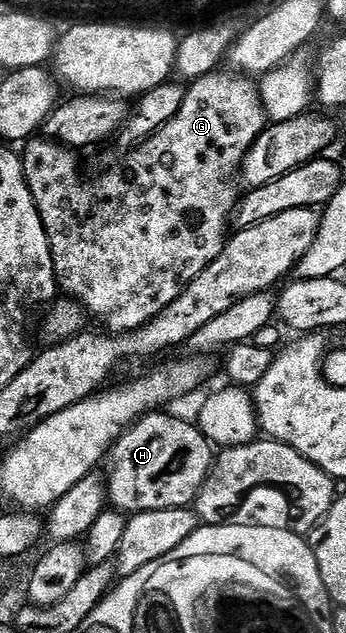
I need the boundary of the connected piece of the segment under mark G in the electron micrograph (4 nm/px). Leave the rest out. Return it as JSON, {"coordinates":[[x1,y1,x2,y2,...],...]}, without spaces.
{"coordinates":[[214,70,199,79,192,81,188,85,188,92,183,98,183,104,179,106,178,113,175,114,157,132,150,134,141,143,130,147,129,152,122,160,117,161,107,172,88,172,81,165,81,160,72,147,58,143,55,140,46,138,33,138,24,145,25,152,20,153,21,165,25,171,25,181,31,190,31,198,39,210,39,218,43,222,43,230,49,239,49,249,53,259,53,274,57,278,58,289,66,297,75,298,77,303,84,306,90,313,102,316,110,324,114,333,133,332,136,328,141,328,151,318,157,316,179,298,179,294,215,258,219,258,221,251,225,249,227,243,227,233,231,228,231,217,239,203,239,191,237,192,237,180,239,184,239,173,245,163,245,155,249,148,261,136,267,127,267,117,265,106,261,101,261,89,256,83,253,84,248,75,238,74,236,71,221,72]]}

